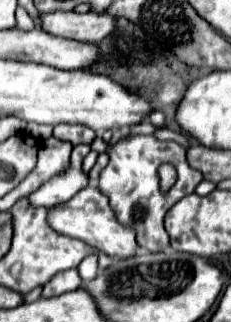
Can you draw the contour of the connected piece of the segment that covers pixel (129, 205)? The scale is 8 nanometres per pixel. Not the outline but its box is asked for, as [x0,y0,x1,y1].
[100,136,202,252]

